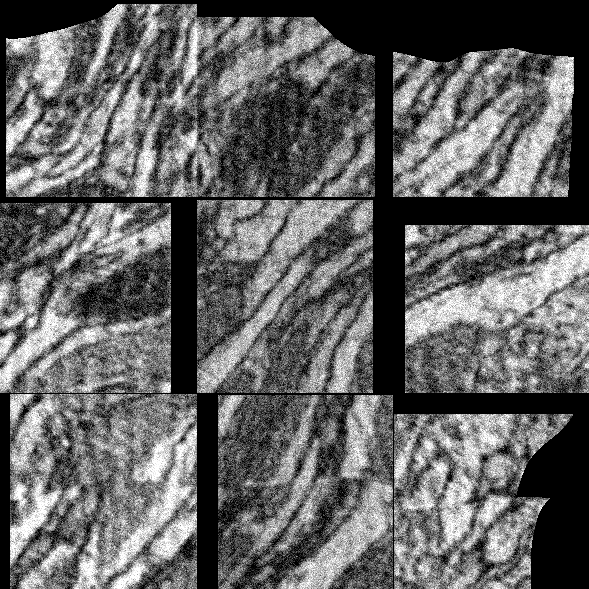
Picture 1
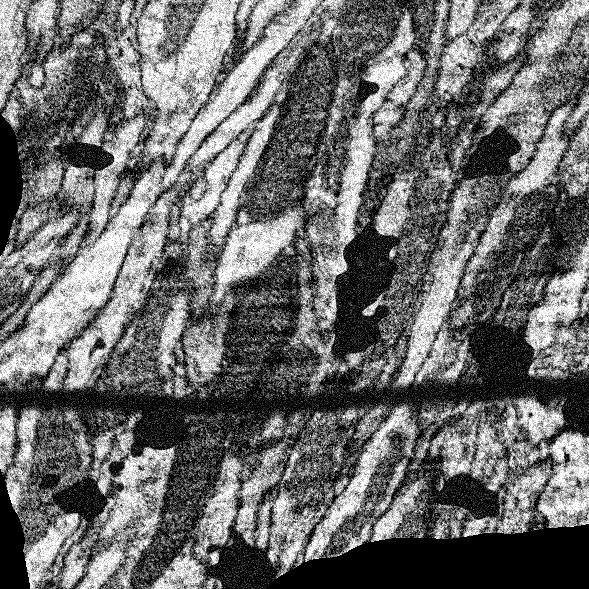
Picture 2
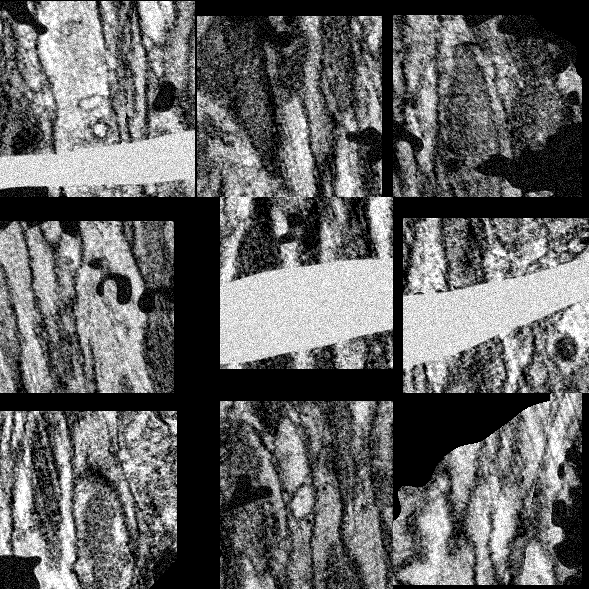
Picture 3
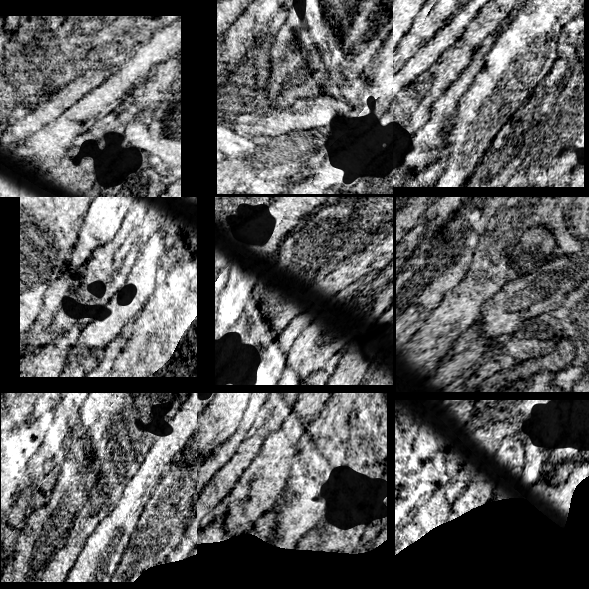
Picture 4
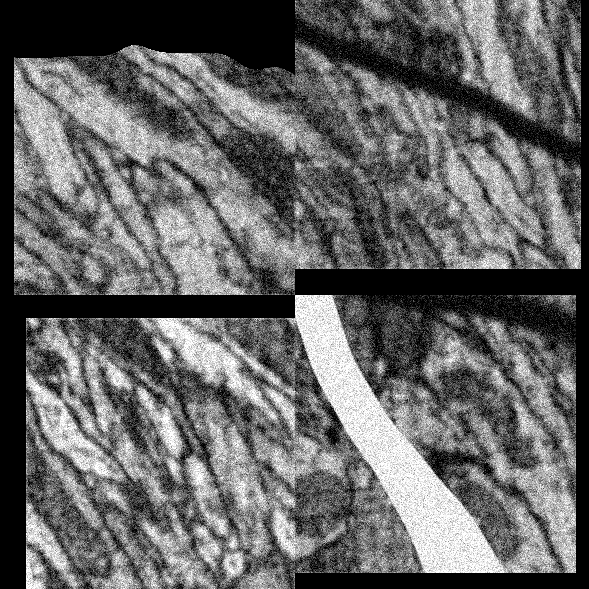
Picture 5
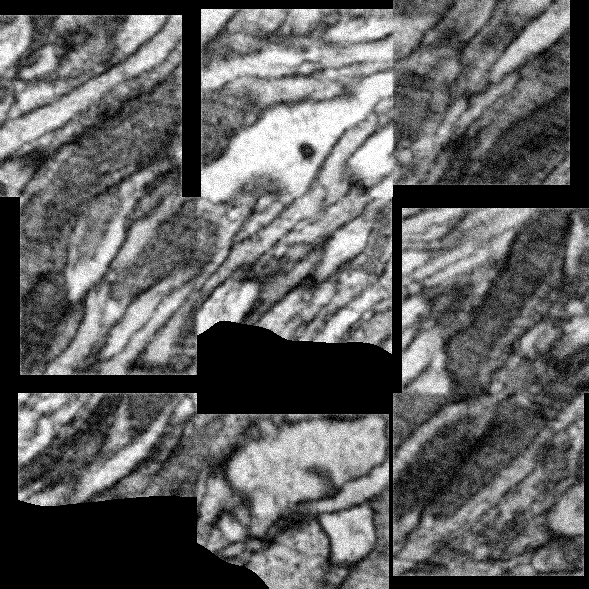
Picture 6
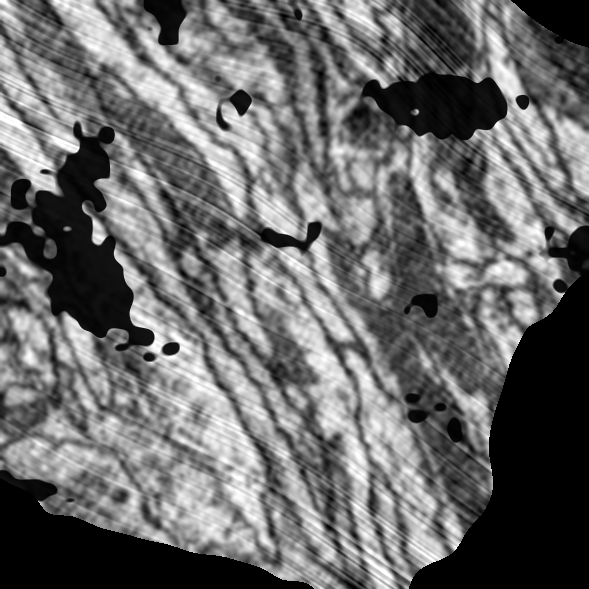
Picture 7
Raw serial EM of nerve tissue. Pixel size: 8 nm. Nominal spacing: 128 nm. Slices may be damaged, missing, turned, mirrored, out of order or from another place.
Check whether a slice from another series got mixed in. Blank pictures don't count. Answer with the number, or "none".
none

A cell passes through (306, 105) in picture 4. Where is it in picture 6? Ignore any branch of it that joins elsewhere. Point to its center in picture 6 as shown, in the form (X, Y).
(45, 61)

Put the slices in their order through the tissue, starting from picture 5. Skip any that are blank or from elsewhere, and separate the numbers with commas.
5, 3, 2, 6, 4, 1, 7

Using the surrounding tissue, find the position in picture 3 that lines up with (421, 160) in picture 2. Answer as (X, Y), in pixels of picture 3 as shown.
(332, 544)

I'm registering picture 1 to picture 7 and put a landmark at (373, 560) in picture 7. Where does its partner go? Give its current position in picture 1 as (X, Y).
(498, 115)

